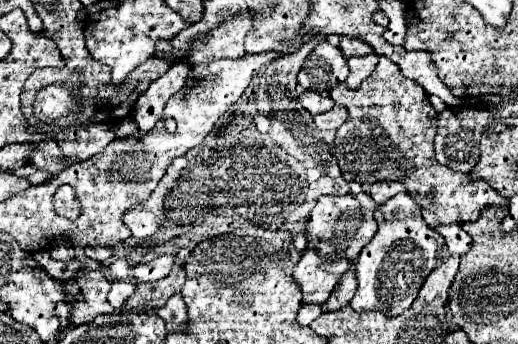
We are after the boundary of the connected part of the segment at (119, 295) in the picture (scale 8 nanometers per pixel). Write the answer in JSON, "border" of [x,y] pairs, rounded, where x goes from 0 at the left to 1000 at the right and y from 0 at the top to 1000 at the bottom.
{"border":[[[220,820],[216,826],[216,837],[212,837],[212,849],[208,849],[208,878],[212,878],[212,890],[220,890],[220,895],[232,895],[236,884],[239,884],[239,872],[251,860],[251,855],[259,855],[259,826],[247,826],[247,820]]]}

